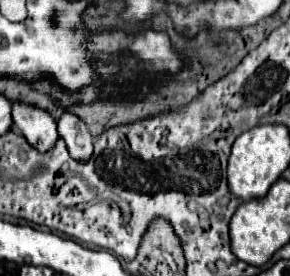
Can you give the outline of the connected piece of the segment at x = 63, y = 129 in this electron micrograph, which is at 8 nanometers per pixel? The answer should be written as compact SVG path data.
M64 112L58 118L58 132L64 138L72 158L88 160L92 156L92 134L88 130L82 130L82 124L78 124L78 116Z

